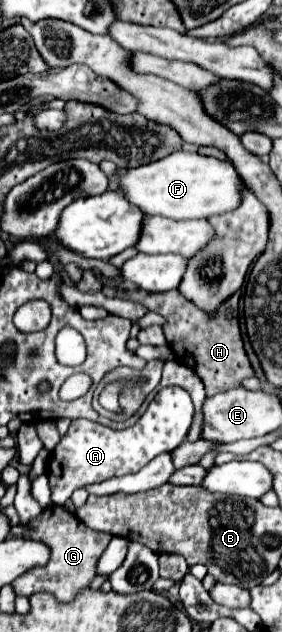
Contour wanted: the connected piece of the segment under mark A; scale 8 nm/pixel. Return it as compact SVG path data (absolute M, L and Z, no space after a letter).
M165 387L161 389L141 419L129 427L115 431L101 423L89 419L73 419L69 431L55 445L53 455L47 461L47 477L51 487L51 499L55 505L65 505L71 493L79 487L101 483L111 477L123 477L129 473L137 473L159 453L169 453L179 447L193 421L193 401L189 393L181 387Z

